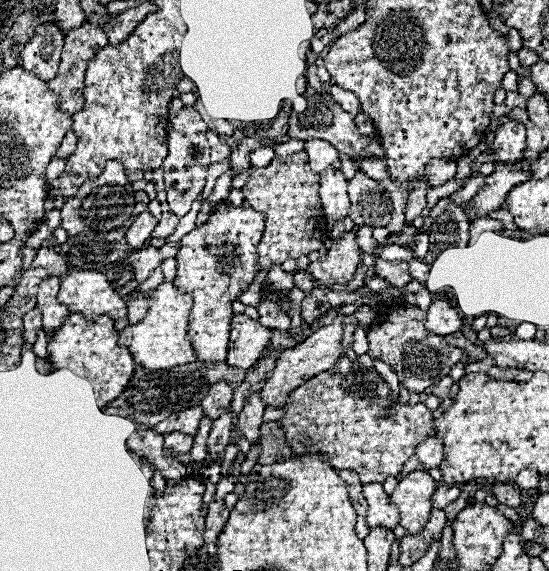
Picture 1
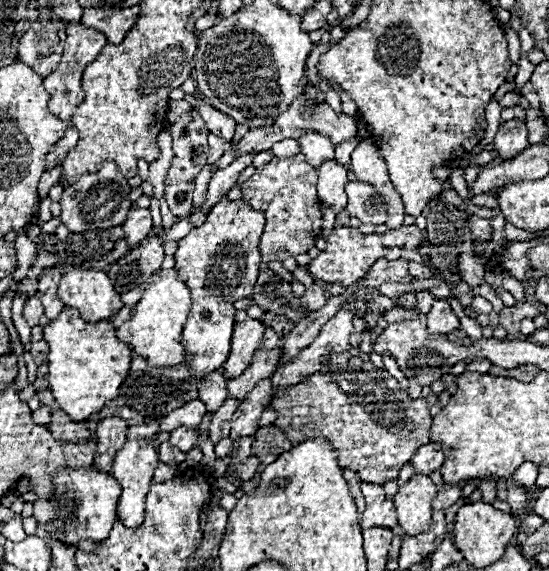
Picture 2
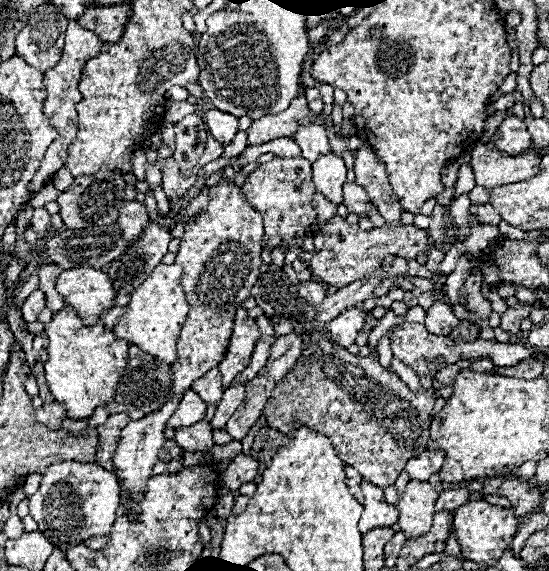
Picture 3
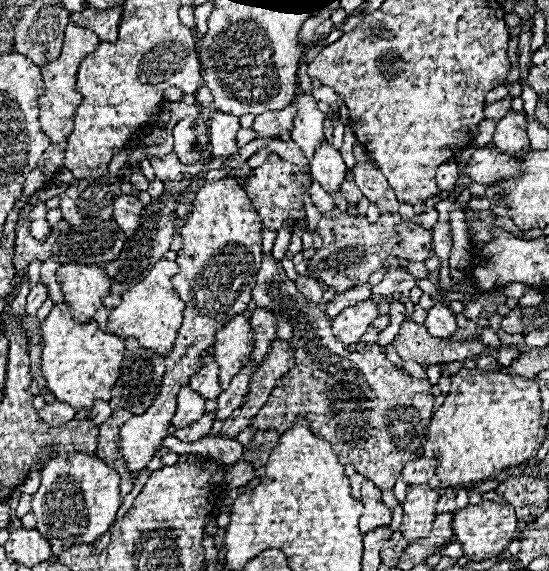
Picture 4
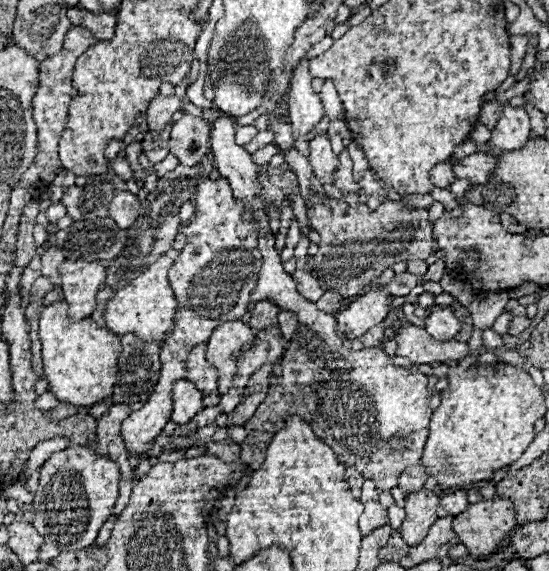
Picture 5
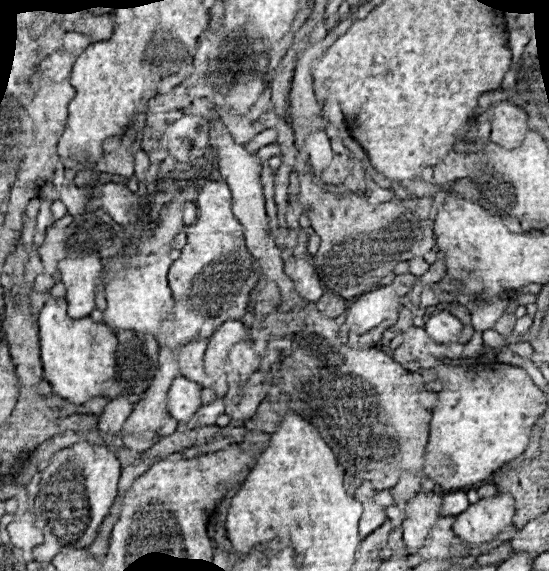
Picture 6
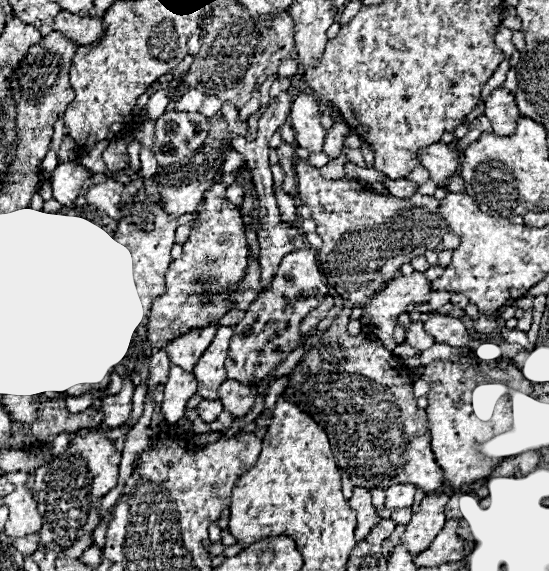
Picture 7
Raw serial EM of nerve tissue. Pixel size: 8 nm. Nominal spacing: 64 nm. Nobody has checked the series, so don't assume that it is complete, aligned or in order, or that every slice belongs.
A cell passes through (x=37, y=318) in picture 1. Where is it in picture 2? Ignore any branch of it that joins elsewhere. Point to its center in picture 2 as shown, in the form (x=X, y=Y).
(x=34, y=310)

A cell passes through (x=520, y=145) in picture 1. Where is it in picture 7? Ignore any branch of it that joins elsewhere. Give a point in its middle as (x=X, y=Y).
(x=500, y=107)

